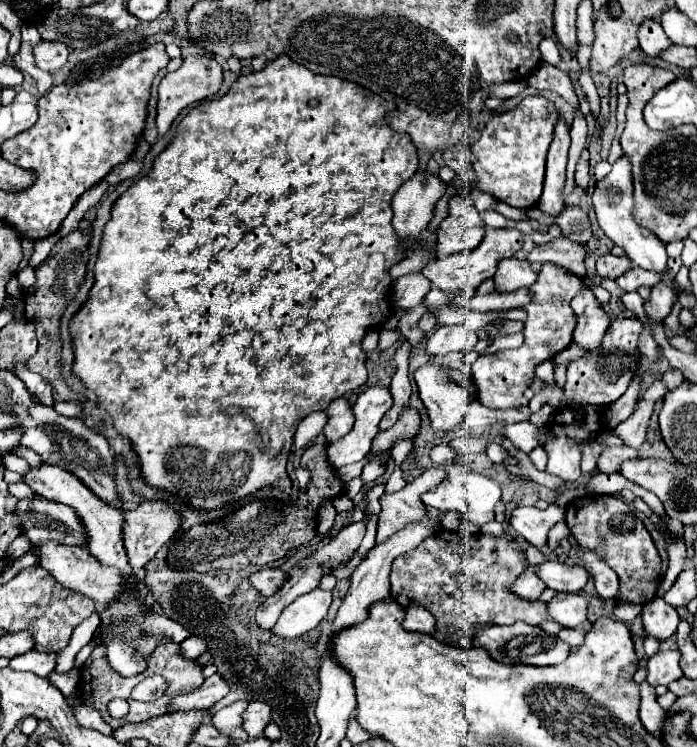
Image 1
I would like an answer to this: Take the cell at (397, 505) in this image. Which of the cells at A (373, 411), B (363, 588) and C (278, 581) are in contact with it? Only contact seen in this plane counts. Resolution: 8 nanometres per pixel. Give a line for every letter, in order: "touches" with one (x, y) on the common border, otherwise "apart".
A: apart
B: touches (399, 532)
C: apart

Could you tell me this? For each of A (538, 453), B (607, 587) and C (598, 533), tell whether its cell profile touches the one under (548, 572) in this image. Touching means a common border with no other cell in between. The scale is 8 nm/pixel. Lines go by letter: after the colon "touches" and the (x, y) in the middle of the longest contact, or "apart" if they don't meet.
A: apart
B: touches (584, 566)
C: apart

